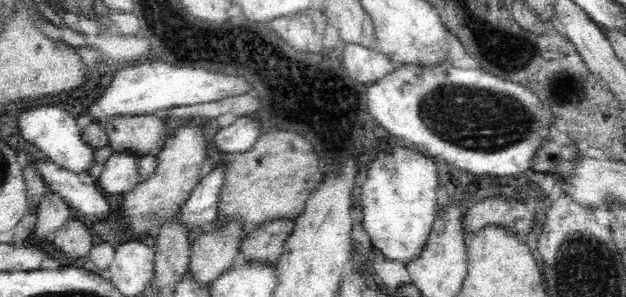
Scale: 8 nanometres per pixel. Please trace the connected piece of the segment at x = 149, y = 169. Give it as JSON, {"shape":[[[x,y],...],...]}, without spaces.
{"shape":[[[114,151],[103,164],[97,186],[104,194],[118,194],[123,197],[134,190],[141,181],[151,178],[157,168],[157,157],[154,155],[138,157],[134,151]]]}

